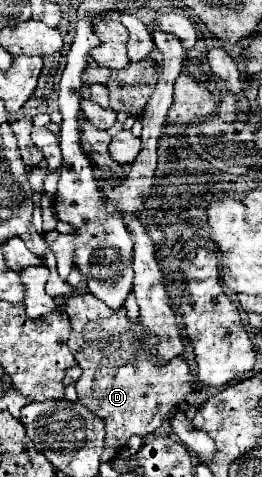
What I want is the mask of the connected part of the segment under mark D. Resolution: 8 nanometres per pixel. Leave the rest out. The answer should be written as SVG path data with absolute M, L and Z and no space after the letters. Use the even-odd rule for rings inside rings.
M86 293L70 297L64 311L72 325L68 347L76 363L84 369L74 385L78 401L96 417L104 419L106 443L102 461L112 461L132 435L146 437L158 429L162 421L170 417L174 407L188 393L196 391L198 379L192 375L184 357L172 359L166 367L156 367L146 355L136 355L132 343L128 343L124 331L120 331L120 327L124 327L120 321L126 317L126 309L112 311L106 303Z

